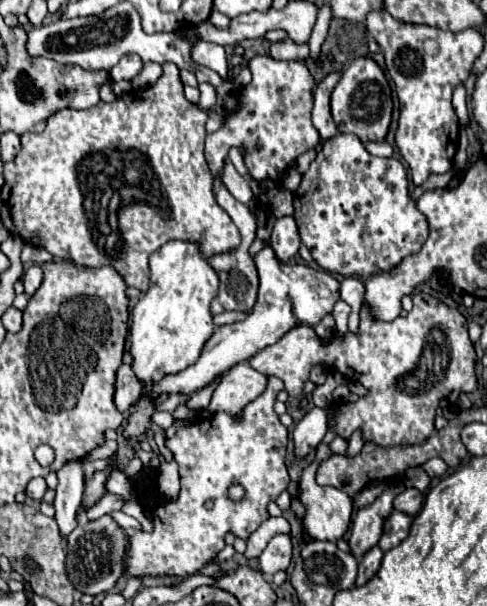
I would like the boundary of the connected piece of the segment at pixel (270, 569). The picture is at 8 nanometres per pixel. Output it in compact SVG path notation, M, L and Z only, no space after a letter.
M283 534L275 536L259 556L261 572L275 574L279 570L287 570L291 564L291 554L293 554L293 548L291 548L289 536L283 536Z

